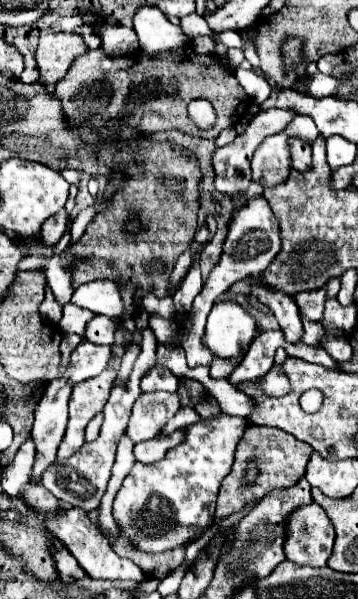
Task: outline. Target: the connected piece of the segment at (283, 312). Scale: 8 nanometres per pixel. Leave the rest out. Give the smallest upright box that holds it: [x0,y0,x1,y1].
[247,276,303,342]

